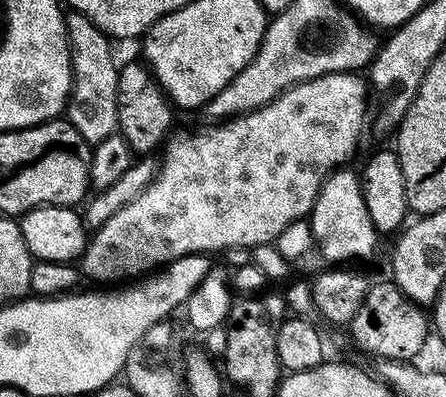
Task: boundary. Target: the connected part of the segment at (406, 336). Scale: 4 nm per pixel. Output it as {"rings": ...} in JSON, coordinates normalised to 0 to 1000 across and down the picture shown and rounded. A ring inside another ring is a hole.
{"rings":[[[836,710],[821,738],[821,758],[812,758],[812,778],[794,788],[776,834],[789,841],[800,879],[836,894],[843,909],[924,909],[948,879],[960,834],[964,844],[964,793],[951,783],[957,781],[944,766],[919,758],[888,713]]]}

